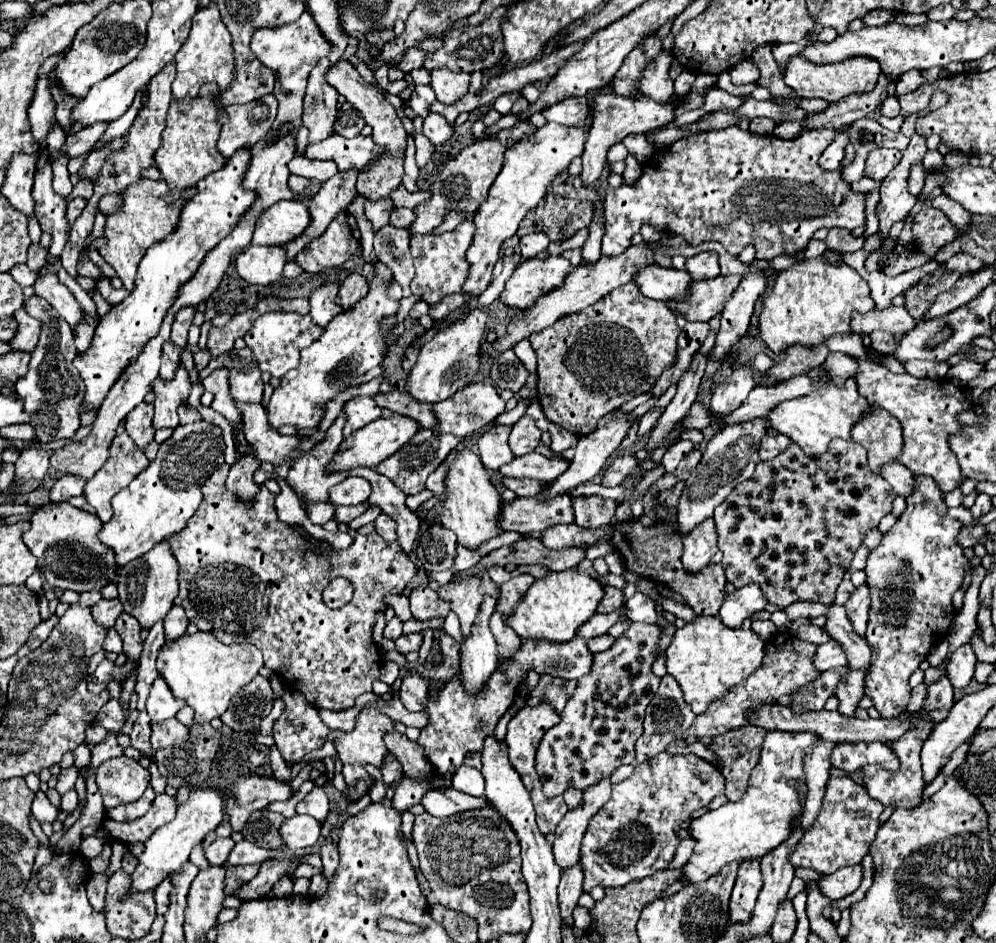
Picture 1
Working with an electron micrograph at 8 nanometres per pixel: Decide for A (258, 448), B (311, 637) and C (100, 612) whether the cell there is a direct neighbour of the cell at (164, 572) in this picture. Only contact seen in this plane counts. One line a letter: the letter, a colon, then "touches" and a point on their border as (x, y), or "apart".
A: apart
B: touches (178, 570)
C: touches (121, 603)

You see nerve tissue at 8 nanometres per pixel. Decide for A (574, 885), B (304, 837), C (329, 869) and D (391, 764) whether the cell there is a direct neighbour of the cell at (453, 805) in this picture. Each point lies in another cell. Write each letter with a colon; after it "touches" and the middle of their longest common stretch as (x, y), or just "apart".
A: apart
B: apart
C: apart
D: apart

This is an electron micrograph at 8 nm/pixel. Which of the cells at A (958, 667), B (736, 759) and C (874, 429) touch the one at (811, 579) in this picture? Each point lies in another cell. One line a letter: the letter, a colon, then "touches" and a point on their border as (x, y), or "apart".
A: apart
B: apart
C: touches (867, 457)

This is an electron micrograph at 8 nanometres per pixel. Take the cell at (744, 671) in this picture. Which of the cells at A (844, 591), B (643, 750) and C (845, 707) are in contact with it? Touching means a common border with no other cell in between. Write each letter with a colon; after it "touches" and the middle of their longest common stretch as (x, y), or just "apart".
A: apart
B: touches (682, 693)
C: apart

